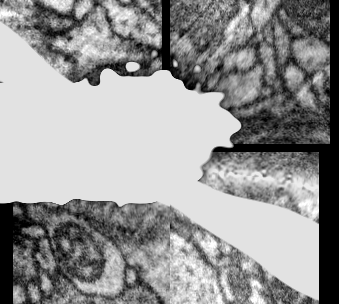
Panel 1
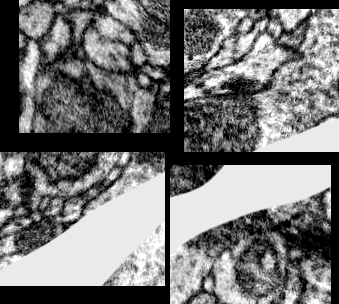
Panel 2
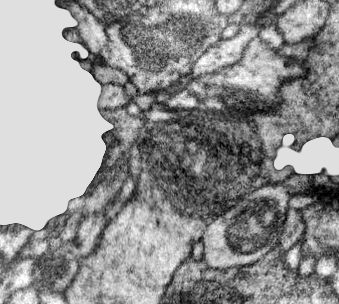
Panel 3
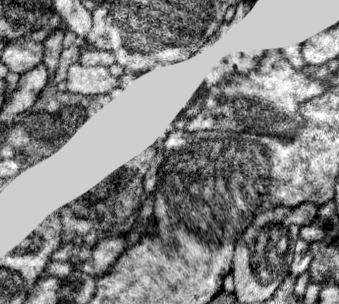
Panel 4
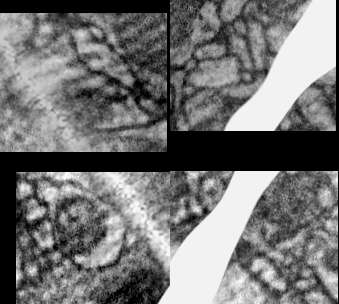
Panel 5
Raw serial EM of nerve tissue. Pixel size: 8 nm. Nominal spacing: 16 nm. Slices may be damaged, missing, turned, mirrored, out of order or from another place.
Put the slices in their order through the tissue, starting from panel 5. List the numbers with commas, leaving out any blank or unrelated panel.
5, 4, 1, 3, 2

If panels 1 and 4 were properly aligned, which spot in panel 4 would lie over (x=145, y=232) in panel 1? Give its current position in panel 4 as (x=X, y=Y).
(x=198, y=225)

